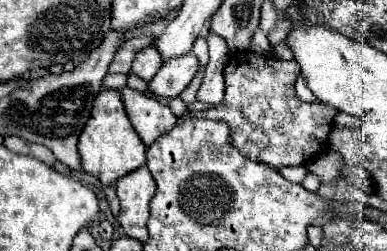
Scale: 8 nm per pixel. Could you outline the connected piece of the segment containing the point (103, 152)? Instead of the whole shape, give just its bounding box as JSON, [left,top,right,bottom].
[79,87,147,185]

